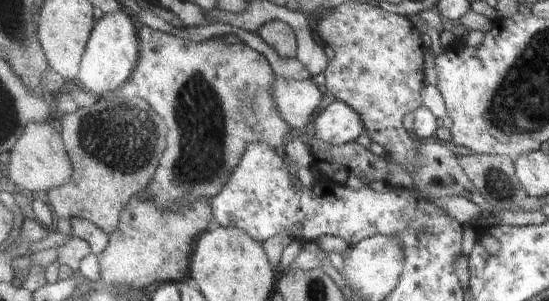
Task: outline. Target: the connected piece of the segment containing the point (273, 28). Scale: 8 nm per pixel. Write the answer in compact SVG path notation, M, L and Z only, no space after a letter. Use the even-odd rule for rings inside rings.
M274 20L259 30L260 36L270 44L282 58L297 58L299 40L297 31L290 23Z

